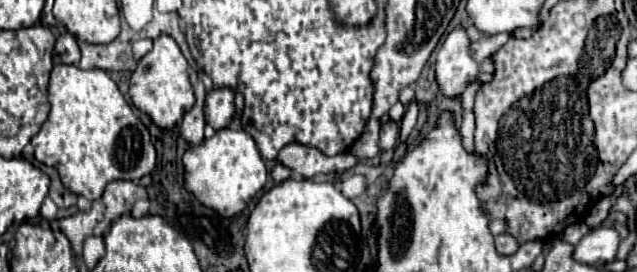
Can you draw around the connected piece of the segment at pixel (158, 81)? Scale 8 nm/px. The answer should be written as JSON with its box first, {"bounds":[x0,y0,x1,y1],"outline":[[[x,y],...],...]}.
{"bounds":[130,35,194,129],"outline":[[[160,35],[154,39],[154,47],[150,53],[146,53],[140,61],[136,71],[130,77],[130,99],[136,109],[150,115],[152,123],[160,129],[172,129],[186,111],[194,105],[194,91],[188,79],[188,61],[184,59],[180,47],[172,37]]]}

